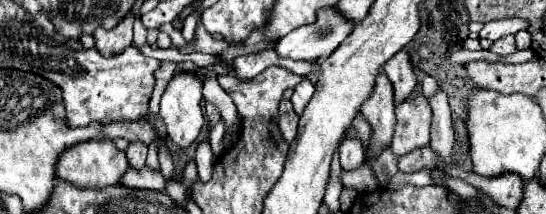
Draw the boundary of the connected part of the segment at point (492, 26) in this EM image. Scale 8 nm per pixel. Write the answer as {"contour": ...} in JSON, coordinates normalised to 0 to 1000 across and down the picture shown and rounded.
{"contour":[[[919,89],[919,98],[897,98],[890,107],[879,154],[875,154],[875,182],[897,182],[897,192],[908,192],[930,154],[949,154],[952,136],[963,136],[967,117],[956,98],[956,89]]]}

